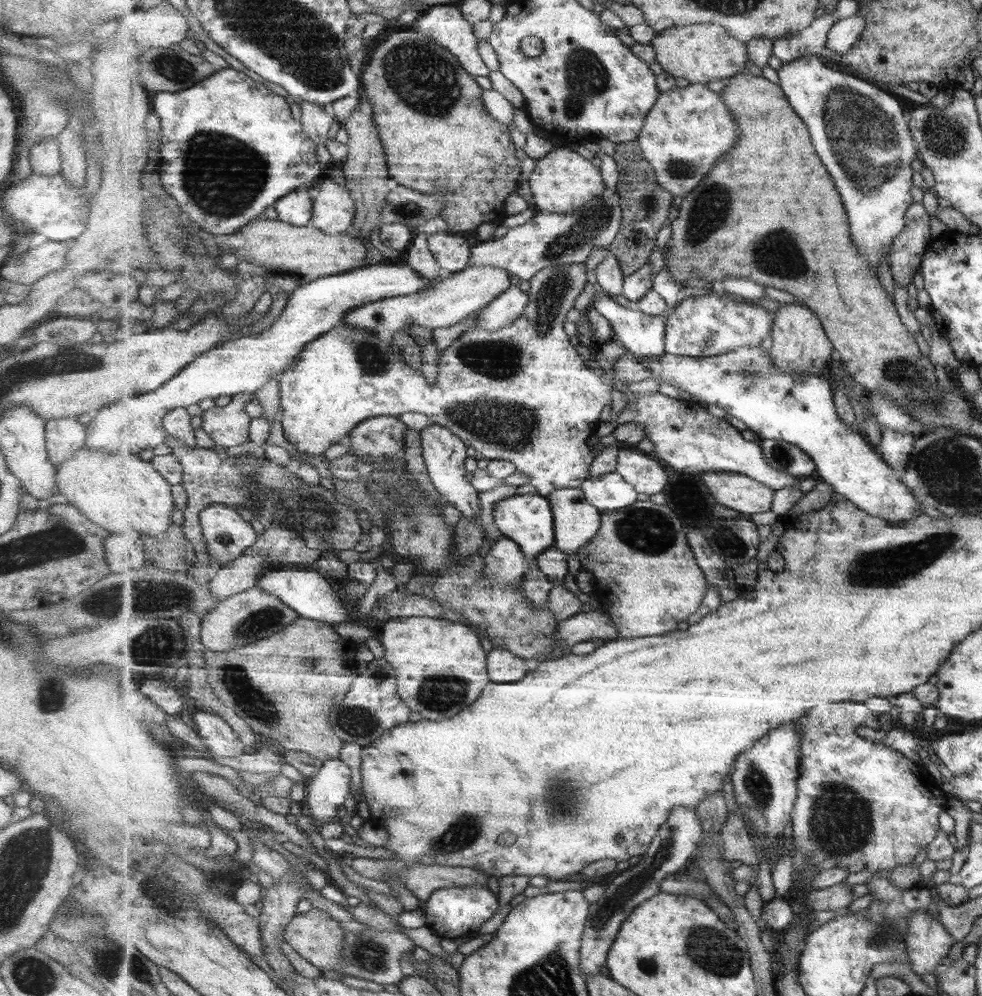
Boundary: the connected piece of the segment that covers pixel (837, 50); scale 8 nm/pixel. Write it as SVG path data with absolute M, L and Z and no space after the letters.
M862 14L849 16L837 21L829 31L826 44L826 55L830 52L834 54L845 54L849 52L855 43L861 38L862 30L866 25L866 18Z

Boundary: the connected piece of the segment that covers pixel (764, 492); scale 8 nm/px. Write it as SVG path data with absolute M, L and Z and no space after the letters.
M705 472L703 480L723 506L749 515L772 510L776 490L750 476L735 472Z

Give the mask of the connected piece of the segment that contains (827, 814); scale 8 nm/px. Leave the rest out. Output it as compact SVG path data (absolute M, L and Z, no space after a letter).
M838 702L829 703L815 707L810 710L807 715L801 717L796 721L800 724L802 730L802 756L801 762L801 775L798 778L798 801L796 802L794 815L792 818L792 825L789 834L795 840L796 857L805 860L805 863L815 863L817 871L821 873L823 870L830 870L843 868L849 873L857 873L864 871L879 872L879 871L893 871L898 866L908 865L915 863L915 858L923 850L931 845L939 834L939 814L946 810L949 792L945 790L942 784L937 784L920 771L920 763L913 762L898 750L887 746L886 743L880 743L876 740L864 737L860 734L859 728L861 726L868 726L875 730L881 728L878 714L871 712L864 703L860 702Z

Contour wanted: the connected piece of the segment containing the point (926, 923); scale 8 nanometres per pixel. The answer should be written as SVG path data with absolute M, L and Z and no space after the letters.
M916 910L909 917L910 934L906 937L908 957L912 964L912 971L918 976L923 976L927 972L935 973L936 970L949 960L949 952L955 944L953 936L943 928L939 919L927 910Z

